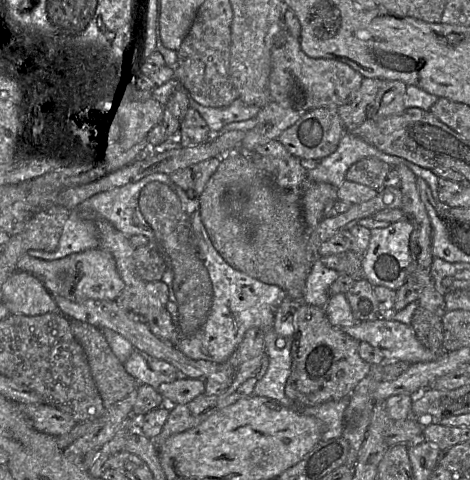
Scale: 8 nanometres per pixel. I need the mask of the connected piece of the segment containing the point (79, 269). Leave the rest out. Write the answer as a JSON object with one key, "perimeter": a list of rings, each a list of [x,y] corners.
{"perimeter":[[[100,247],[53,261],[24,254],[17,260],[16,266],[17,271],[27,272],[37,277],[52,295],[60,295],[74,302],[84,302],[88,299],[116,300],[124,289],[124,282],[116,269],[113,255]]]}

